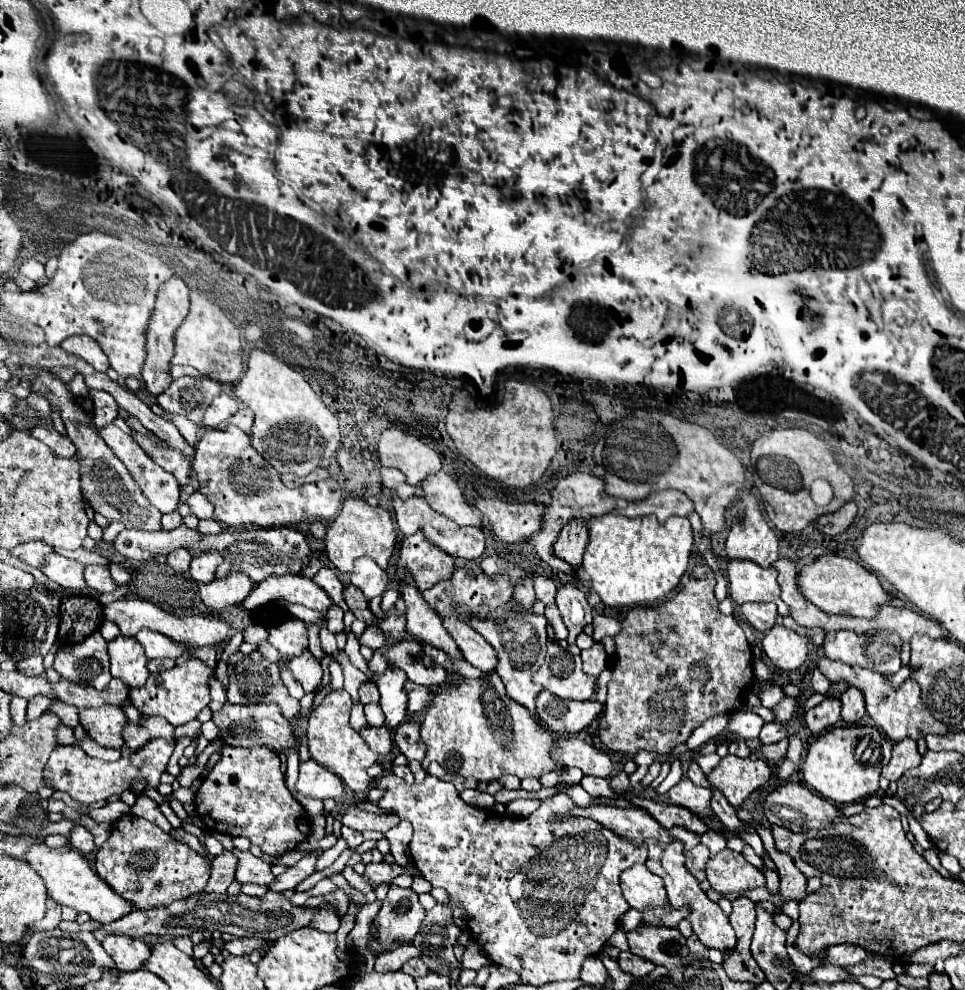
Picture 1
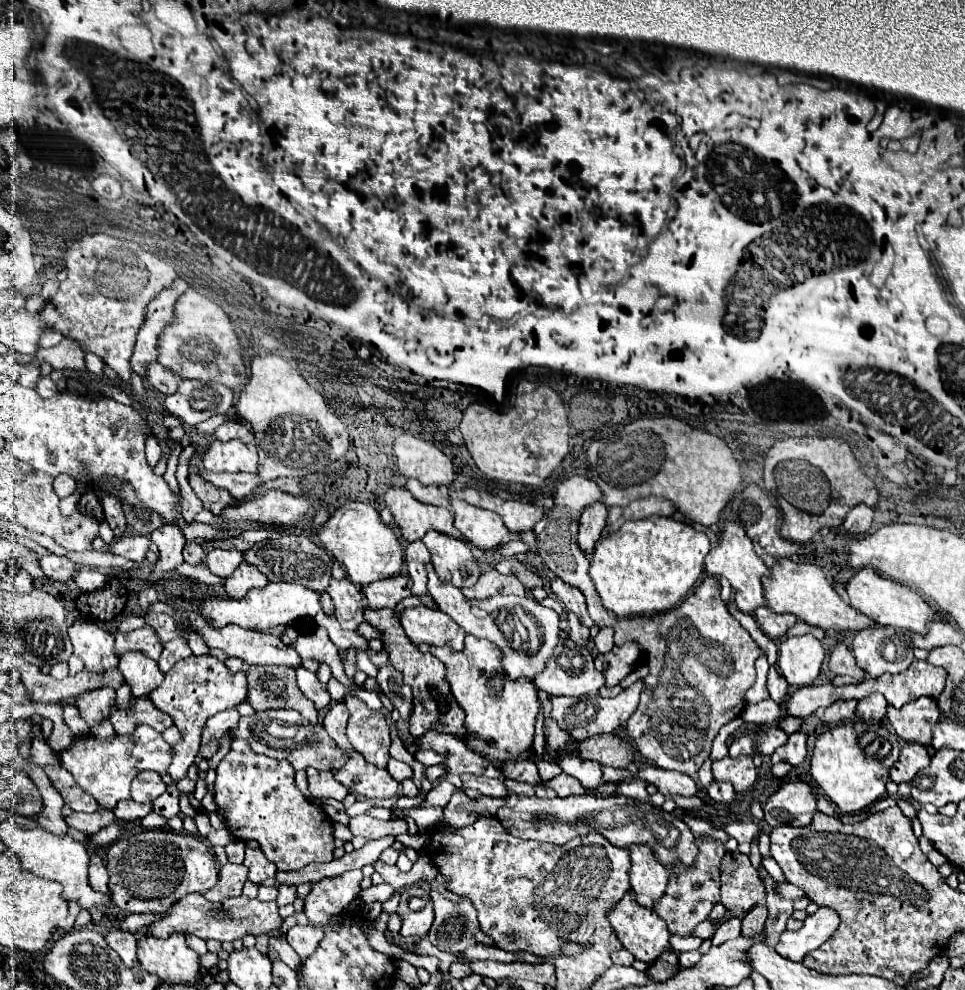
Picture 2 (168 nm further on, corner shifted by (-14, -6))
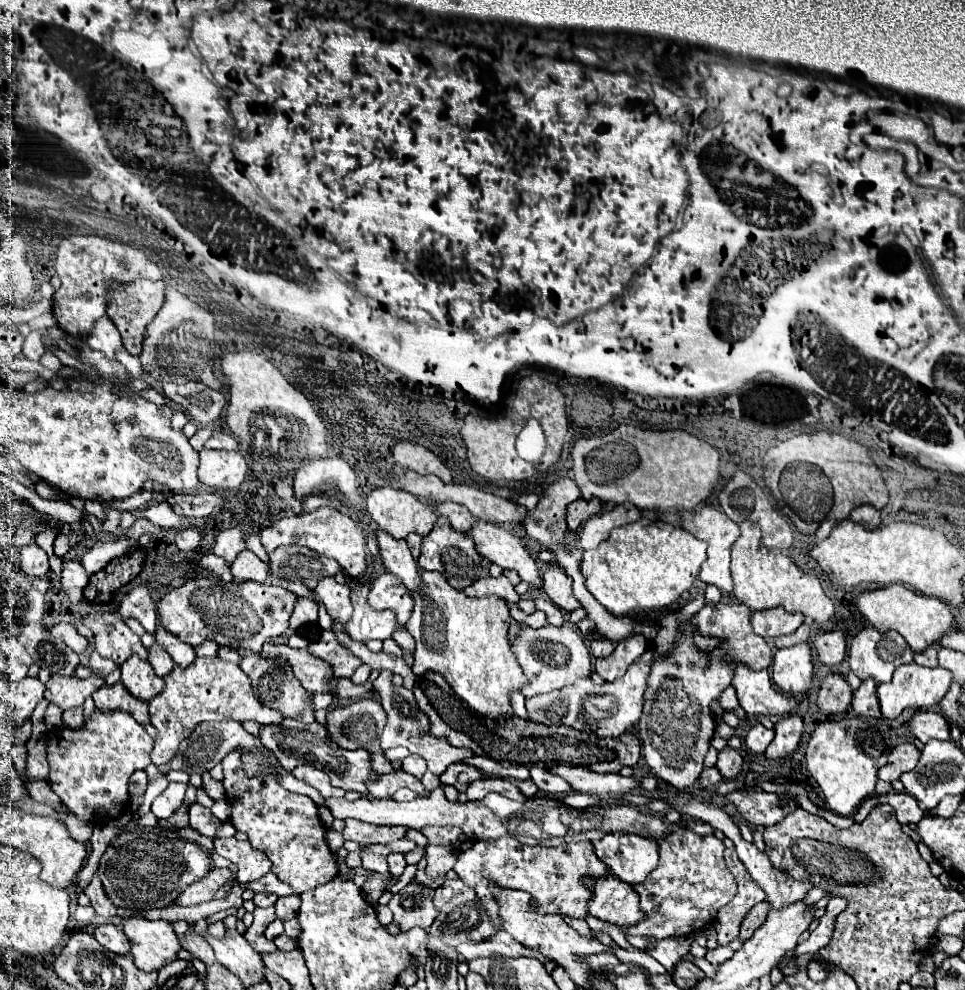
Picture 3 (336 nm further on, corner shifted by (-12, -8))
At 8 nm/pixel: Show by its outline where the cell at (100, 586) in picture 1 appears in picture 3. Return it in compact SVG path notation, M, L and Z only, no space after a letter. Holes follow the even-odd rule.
M64 560L62 572L60 572L60 586L62 590L72 590L72 588L84 588L88 584L88 578L82 564L78 560Z

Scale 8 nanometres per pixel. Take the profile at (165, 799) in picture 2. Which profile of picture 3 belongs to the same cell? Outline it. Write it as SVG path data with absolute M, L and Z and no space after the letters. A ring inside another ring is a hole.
M196 658L188 668L176 666L170 674L164 676L166 688L160 696L148 702L150 722L158 730L154 750L150 754L152 764L166 764L170 756L178 750L178 744L192 734L192 730L204 720L234 720L234 722L258 722L258 724L282 724L284 716L260 704L254 696L250 678L242 672L238 664L224 662L220 658Z

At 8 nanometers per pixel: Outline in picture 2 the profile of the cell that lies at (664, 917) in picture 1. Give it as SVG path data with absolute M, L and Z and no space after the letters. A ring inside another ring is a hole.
M706 840L702 844L698 844L698 856L694 862L694 870L688 868L684 870L682 866L678 866L678 870L674 870L670 874L670 882L668 882L668 890L664 894L664 898L660 898L660 902L656 902L654 912L668 924L670 934L676 936L692 936L694 928L704 922L714 904L720 902L720 860L724 856L724 844L720 840Z

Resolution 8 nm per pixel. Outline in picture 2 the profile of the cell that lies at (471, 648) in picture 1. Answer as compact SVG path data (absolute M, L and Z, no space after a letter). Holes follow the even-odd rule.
M426 606L408 608L396 614L402 622L406 636L418 646L428 642L430 646L450 646L452 650L464 650L464 628L458 626L442 610L430 610Z

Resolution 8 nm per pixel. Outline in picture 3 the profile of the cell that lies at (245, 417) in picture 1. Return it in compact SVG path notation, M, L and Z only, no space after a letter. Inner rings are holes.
M214 430L214 434L206 440L204 448L210 448L210 450L236 450L238 448L238 442L228 432Z

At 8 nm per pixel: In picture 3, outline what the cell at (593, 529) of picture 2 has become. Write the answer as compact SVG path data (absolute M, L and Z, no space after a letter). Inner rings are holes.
M590 498L590 500L576 500L572 502L568 508L566 508L566 522L568 522L568 528L570 530L578 530L580 524L584 524L590 516L602 512L602 504L598 498Z

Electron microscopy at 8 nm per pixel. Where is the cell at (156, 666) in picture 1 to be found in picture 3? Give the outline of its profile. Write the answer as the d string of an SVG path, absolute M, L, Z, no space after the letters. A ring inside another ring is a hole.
M156 642L148 648L148 662L160 678L164 678L166 672L170 672L174 668L174 660L170 658L170 654Z

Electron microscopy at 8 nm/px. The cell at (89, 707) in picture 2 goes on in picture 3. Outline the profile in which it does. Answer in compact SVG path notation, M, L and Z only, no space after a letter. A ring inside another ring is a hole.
M52 676L46 682L46 690L44 690L44 698L52 704L56 704L62 710L68 708L78 708L84 704L86 696L90 696L92 692L96 692L100 686L104 684L104 680L100 676L90 676L90 678L62 678L62 676Z

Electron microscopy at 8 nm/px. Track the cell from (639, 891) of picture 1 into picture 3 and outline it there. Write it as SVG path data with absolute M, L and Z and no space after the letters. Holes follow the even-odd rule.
M610 832L600 840L592 840L594 854L624 882L640 884L658 866L658 844L650 838L626 832Z

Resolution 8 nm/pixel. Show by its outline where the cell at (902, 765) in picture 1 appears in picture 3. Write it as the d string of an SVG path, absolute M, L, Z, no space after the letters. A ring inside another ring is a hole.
M908 742L898 744L888 756L888 764L878 770L878 778L886 782L898 780L900 774L914 770L914 766L918 764L918 758L920 758L920 752L914 744L908 744Z

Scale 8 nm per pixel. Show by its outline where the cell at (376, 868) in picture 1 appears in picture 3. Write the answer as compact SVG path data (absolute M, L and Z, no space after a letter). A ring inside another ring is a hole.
M360 852L362 856L362 866L370 872L378 872L378 874L388 874L388 864L386 864L386 858L384 856L378 856L378 854L372 854L372 852Z

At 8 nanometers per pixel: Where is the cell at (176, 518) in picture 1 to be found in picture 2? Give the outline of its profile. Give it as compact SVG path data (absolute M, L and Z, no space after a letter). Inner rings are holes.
M164 524L160 530L154 530L150 540L160 548L160 560L156 564L156 570L152 574L152 578L148 580L150 584L154 584L158 578L162 578L164 572L176 568L178 564L182 564L182 550L186 544L186 538L182 534L182 530L174 524Z

